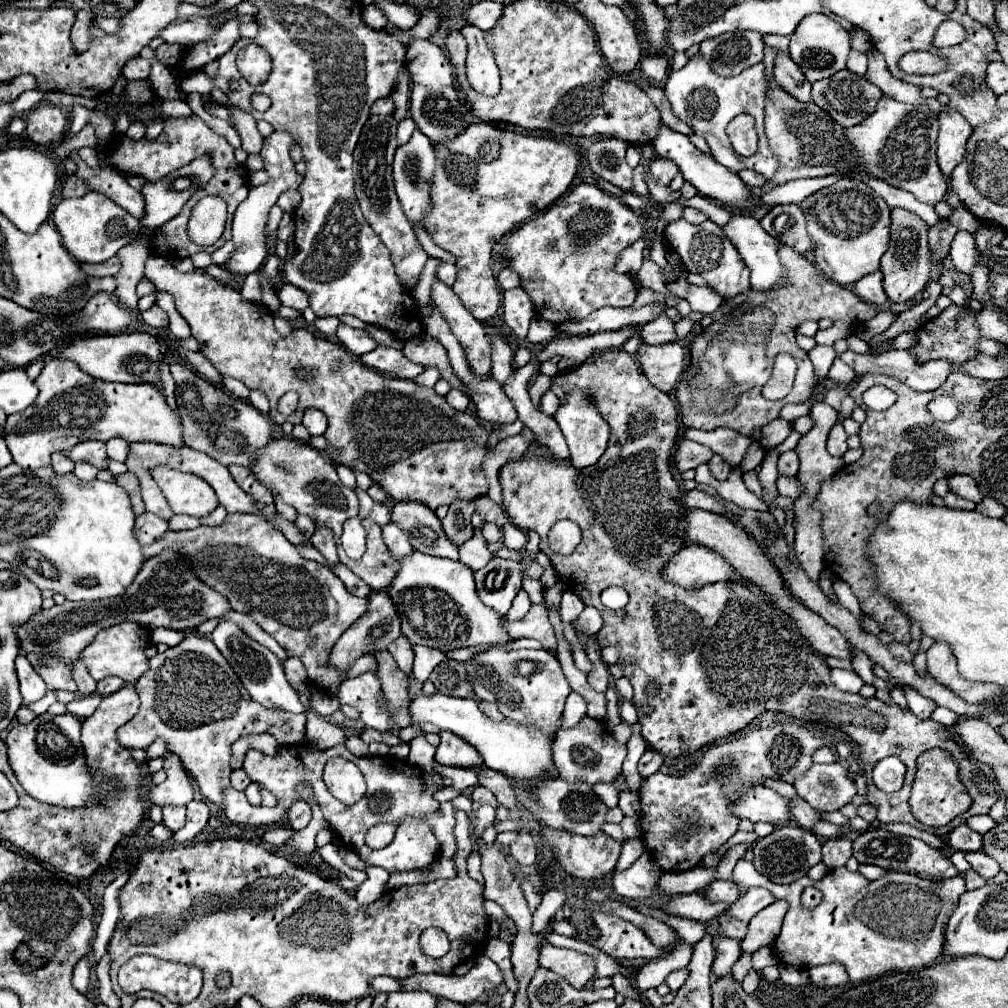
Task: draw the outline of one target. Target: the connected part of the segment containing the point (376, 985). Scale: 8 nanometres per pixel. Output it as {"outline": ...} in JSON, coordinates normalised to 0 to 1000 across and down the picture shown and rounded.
{"outline":[[[372,969],[368,973],[368,979],[376,985],[376,983],[382,983],[382,985],[388,985],[388,983],[400,983],[402,979],[398,977],[396,971],[390,971],[390,969]]]}

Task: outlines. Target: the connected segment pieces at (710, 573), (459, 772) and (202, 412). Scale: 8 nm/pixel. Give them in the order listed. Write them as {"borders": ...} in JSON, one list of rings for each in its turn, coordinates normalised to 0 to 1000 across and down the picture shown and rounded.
{"borders":[[[[691,539],[680,541],[658,564],[660,572],[676,582],[697,582],[701,578],[723,576],[729,574],[727,563],[705,547],[703,543],[695,543]]],[[[432,757],[432,761],[441,773],[447,773],[447,781],[453,783],[453,785],[459,785],[463,781],[473,779],[475,765],[471,765],[467,761],[465,763],[455,763],[455,761],[439,761],[439,759],[434,759],[434,757]]],[[[172,360],[170,372],[174,376],[174,396],[182,420],[184,441],[201,447],[215,455],[219,461],[251,461],[251,451],[263,445],[269,438],[269,420],[249,400],[239,398],[221,386],[205,380],[186,360]]]]}

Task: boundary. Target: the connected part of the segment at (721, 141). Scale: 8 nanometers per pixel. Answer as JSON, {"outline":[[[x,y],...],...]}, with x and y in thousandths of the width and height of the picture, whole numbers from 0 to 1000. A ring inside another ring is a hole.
{"outline":[[[695,53],[688,55],[684,59],[684,63],[678,68],[668,68],[662,76],[660,82],[660,94],[668,106],[668,112],[684,126],[688,126],[688,130],[691,134],[695,134],[703,148],[705,148],[705,156],[719,164],[723,170],[733,172],[735,168],[747,168],[751,172],[755,172],[761,180],[767,178],[767,174],[771,172],[771,156],[765,152],[761,138],[759,138],[759,128],[757,128],[757,116],[759,116],[759,98],[761,98],[761,86],[759,86],[759,64],[751,63],[743,68],[739,68],[737,72],[729,74],[729,76],[715,76],[711,74],[703,63],[699,61],[699,57]],[[733,112],[743,112],[749,116],[751,120],[751,132],[753,132],[753,148],[749,154],[745,156],[735,156],[727,150],[727,146],[723,144],[723,138],[719,134],[719,126],[721,122],[731,116]]]}

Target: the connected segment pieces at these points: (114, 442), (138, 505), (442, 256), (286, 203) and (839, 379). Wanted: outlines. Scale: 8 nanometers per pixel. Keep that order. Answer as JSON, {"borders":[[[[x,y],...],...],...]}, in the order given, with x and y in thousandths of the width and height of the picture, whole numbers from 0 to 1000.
{"borders":[[[[114,434],[114,436],[108,436],[108,438],[106,438],[106,451],[108,451],[110,455],[124,459],[124,457],[126,457],[126,449],[128,449],[128,439],[126,439],[124,436]]],[[[126,467],[126,469],[118,471],[118,473],[114,473],[114,477],[128,489],[134,511],[140,511],[140,509],[144,507],[144,501],[142,501],[142,495],[140,495],[140,483],[138,483],[138,475],[136,475],[136,471],[132,471],[132,469]]],[[[410,225],[412,232],[414,233],[414,237],[420,247],[424,250],[426,255],[435,256],[439,260],[451,262],[452,257],[447,251],[440,249],[437,245],[435,245],[427,233],[421,227],[414,227],[414,225]]],[[[283,189],[283,191],[279,191],[277,193],[277,197],[275,197],[275,203],[281,207],[281,209],[285,209],[285,211],[289,211],[293,205],[295,205],[295,201],[299,199],[299,193],[297,193],[297,189]]],[[[829,354],[822,367],[822,376],[834,382],[842,382],[849,375],[847,367],[838,361],[832,354]]]]}

